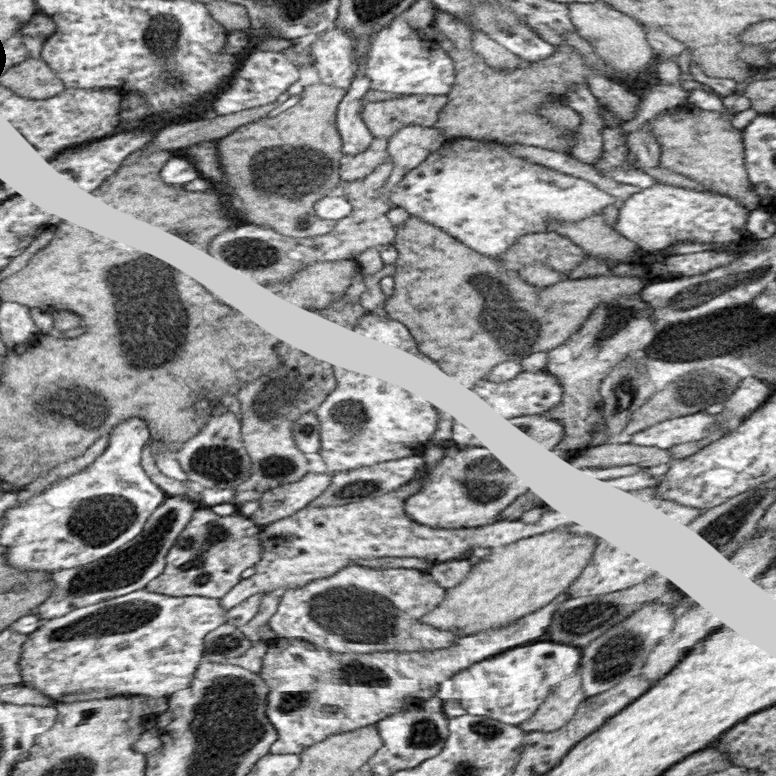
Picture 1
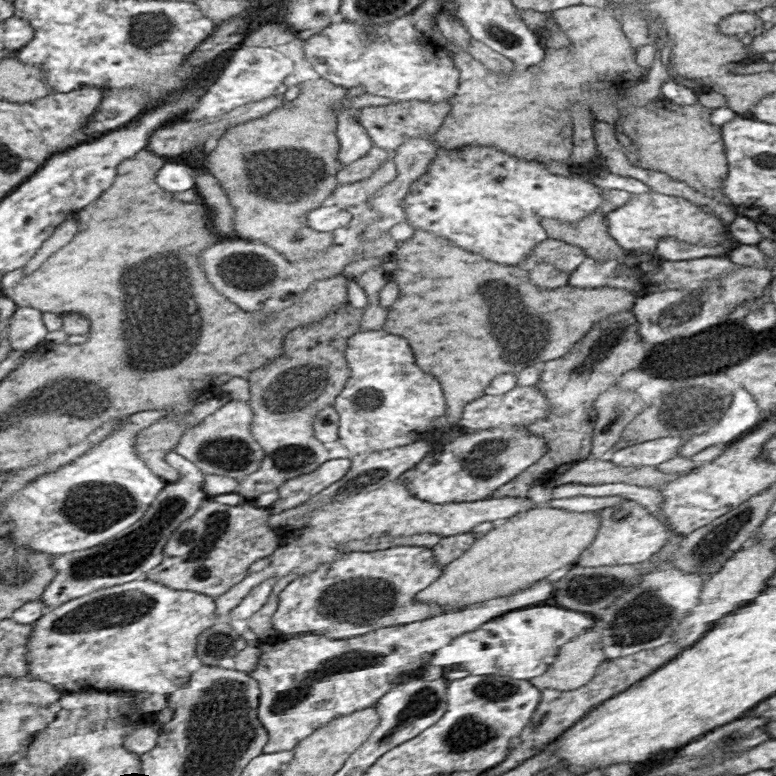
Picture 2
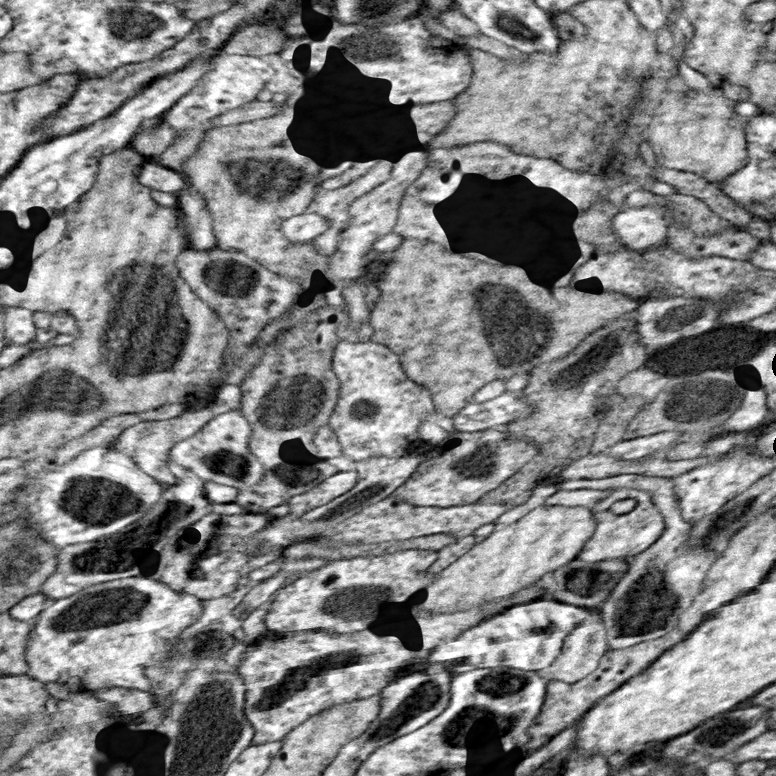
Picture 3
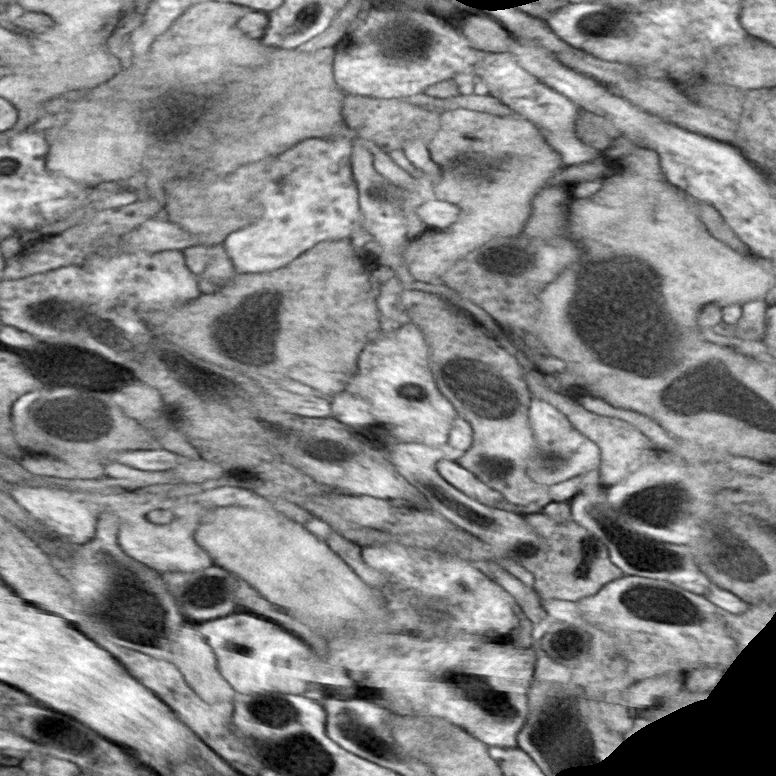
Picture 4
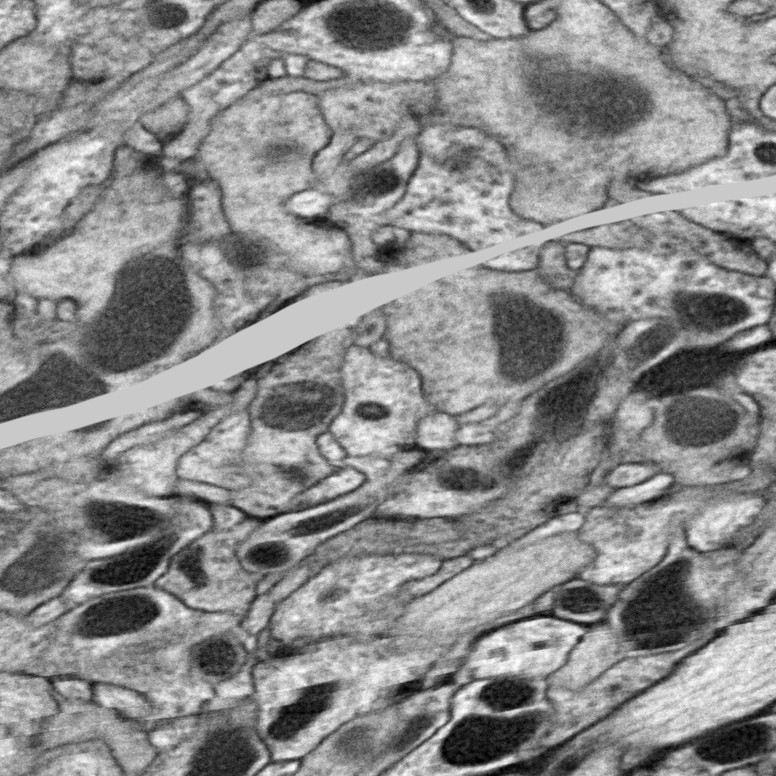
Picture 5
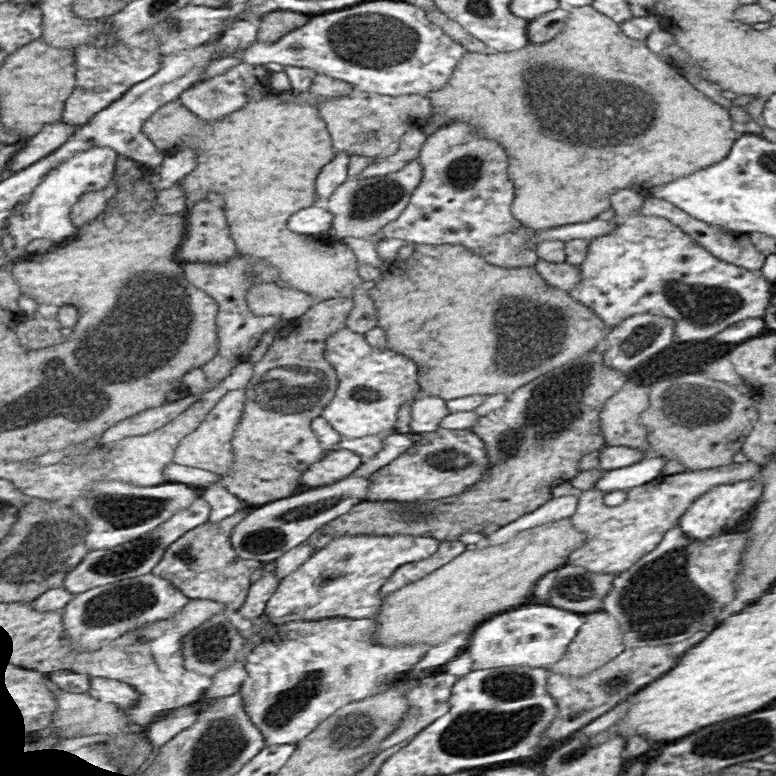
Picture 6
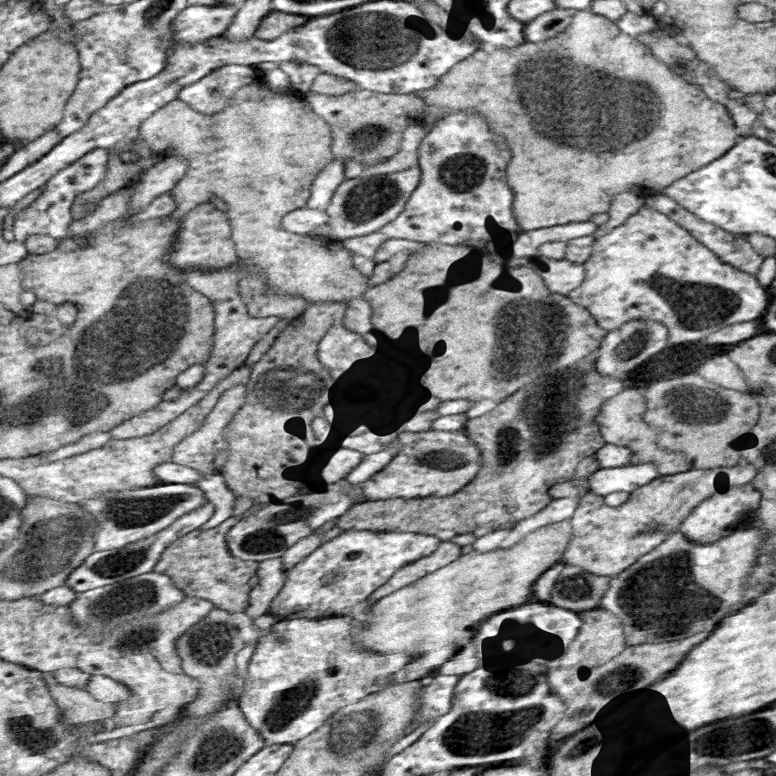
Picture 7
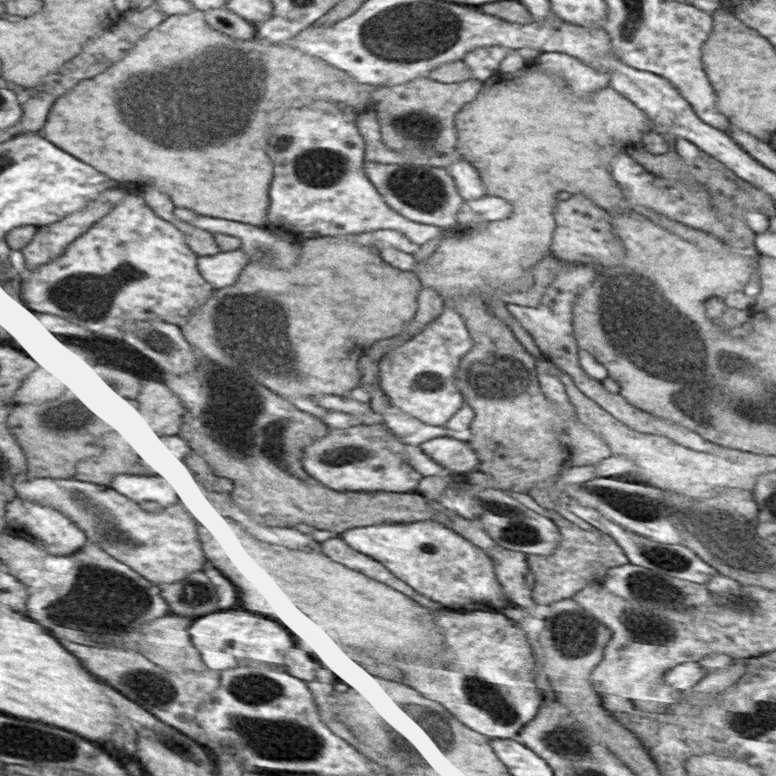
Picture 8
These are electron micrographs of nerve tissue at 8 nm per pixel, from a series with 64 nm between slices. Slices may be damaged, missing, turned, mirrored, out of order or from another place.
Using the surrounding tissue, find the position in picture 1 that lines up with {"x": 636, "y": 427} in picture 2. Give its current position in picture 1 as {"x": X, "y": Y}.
{"x": 649, "y": 409}

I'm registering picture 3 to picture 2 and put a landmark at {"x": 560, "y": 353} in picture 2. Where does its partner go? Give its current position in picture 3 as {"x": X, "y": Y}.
{"x": 559, "y": 352}

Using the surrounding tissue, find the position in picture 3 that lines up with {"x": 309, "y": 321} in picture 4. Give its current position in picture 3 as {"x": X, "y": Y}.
{"x": 447, "y": 324}

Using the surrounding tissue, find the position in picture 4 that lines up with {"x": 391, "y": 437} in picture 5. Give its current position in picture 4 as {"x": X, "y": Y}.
{"x": 400, "y": 418}

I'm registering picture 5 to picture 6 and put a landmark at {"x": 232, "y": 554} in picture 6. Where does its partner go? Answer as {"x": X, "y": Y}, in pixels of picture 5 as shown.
{"x": 236, "y": 567}

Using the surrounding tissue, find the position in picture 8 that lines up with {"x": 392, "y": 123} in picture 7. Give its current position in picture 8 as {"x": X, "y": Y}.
{"x": 391, "y": 115}

